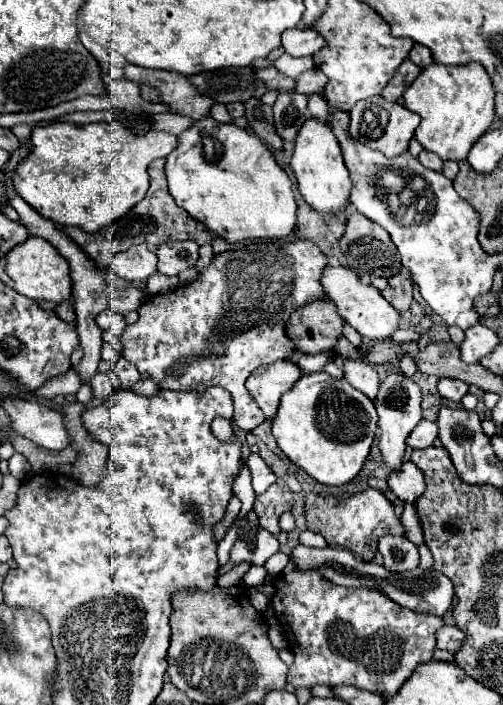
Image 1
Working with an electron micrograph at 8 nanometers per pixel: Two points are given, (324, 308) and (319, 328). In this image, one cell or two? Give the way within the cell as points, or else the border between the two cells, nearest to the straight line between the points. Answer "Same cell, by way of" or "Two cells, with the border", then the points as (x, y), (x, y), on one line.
Same cell, by way of (317, 318)

